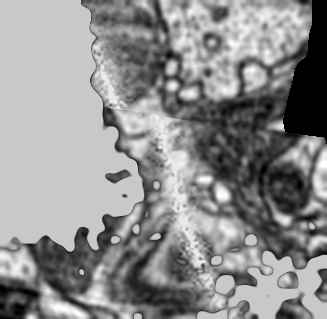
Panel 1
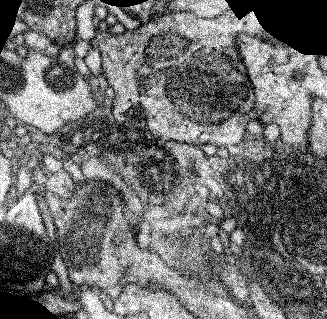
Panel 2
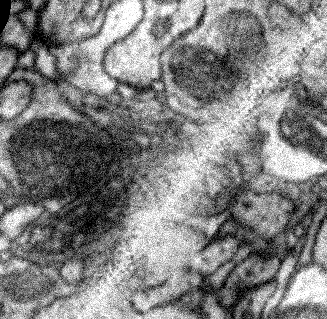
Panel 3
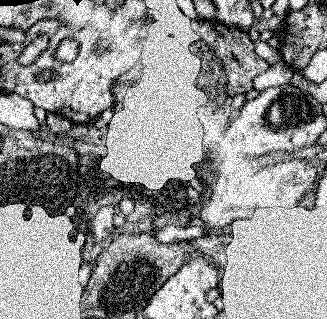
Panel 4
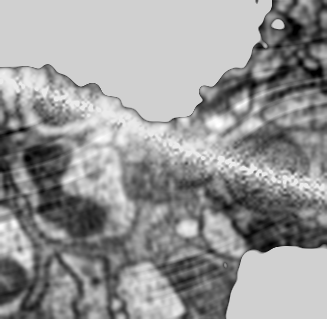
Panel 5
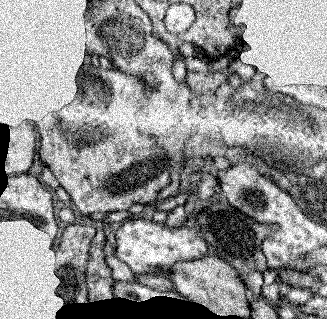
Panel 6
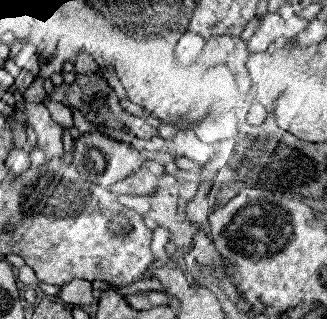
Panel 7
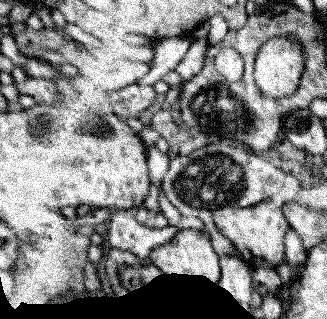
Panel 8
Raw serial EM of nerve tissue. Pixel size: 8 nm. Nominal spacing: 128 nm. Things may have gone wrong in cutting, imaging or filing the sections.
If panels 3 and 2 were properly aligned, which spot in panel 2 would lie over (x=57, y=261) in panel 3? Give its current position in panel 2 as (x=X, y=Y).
(x=285, y=318)

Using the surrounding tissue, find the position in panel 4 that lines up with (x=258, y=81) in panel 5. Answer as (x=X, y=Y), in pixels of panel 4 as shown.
(x=36, y=106)

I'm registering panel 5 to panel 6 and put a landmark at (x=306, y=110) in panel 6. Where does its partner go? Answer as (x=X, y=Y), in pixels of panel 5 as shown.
(x=281, y=141)

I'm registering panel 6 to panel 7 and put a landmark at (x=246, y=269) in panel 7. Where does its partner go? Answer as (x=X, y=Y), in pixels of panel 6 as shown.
(x=249, y=231)

